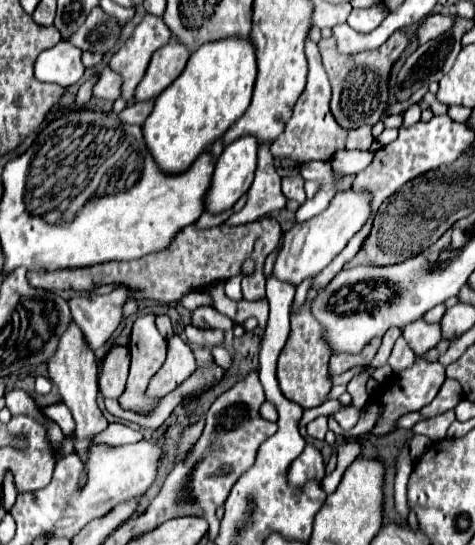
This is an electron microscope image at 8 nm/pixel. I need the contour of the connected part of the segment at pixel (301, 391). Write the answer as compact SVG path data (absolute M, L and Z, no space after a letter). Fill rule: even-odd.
M325 286L311 288L305 304L299 310L295 310L295 306L291 306L291 332L289 332L289 340L287 340L285 348L281 350L279 362L277 362L277 382L279 382L283 396L287 400L299 404L303 410L321 406L327 400L329 390L333 388L331 374L329 374L331 350L329 350L327 342L323 340L321 324L311 314L311 302L321 290L325 290Z

